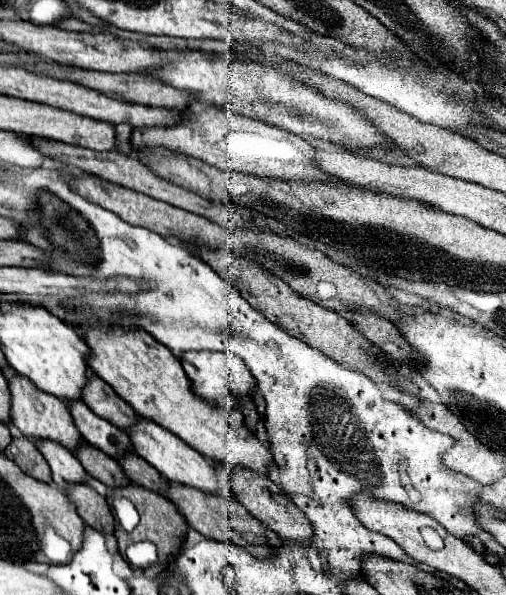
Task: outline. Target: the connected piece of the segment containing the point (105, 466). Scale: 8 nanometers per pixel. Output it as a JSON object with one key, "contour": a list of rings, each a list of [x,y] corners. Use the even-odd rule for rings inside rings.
{"contour":[[[87,442],[83,446],[79,446],[79,450],[75,450],[75,456],[83,464],[83,468],[87,470],[89,476],[101,480],[103,484],[107,484],[111,488],[123,486],[125,482],[129,482],[129,478],[123,474],[117,460],[109,458],[105,452],[101,452],[99,448],[95,448]]]}

